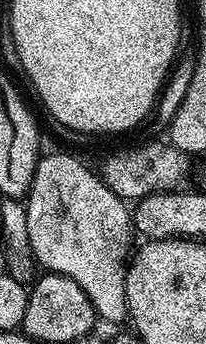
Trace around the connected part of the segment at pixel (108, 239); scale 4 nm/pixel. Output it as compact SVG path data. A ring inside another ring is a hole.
M44 153L33 172L33 184L27 193L25 205L29 220L29 254L43 265L44 271L69 276L69 280L73 280L81 292L85 292L102 321L104 318L107 322L126 323L125 280L128 258L133 250L133 214L128 203L117 197L103 183L102 177L96 171L94 174L81 159L71 154Z

